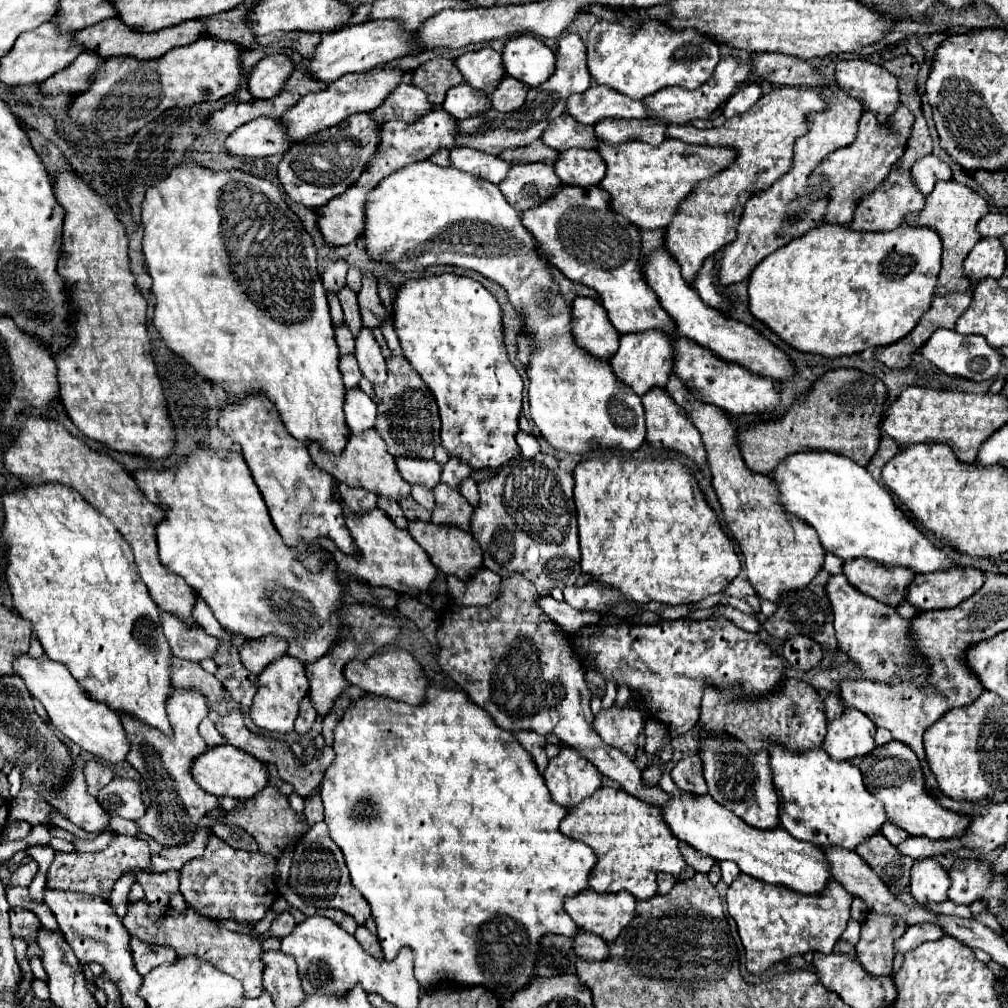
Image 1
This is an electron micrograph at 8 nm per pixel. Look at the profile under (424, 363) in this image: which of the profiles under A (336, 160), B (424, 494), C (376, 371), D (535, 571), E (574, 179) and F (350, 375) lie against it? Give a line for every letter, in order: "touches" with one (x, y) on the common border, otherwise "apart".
A: apart
B: apart
C: apart
D: touches (510, 461)
E: apart
F: apart

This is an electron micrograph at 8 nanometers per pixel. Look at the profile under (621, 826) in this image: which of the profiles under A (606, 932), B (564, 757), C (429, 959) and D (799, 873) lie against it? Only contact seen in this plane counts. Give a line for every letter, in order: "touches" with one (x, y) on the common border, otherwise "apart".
A: touches (615, 892)
B: touches (584, 799)
C: touches (583, 843)
D: touches (667, 825)

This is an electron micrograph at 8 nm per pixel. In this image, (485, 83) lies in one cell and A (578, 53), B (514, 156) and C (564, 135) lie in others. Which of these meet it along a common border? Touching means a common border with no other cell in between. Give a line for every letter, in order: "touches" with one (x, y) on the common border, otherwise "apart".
A: apart
B: apart
C: apart

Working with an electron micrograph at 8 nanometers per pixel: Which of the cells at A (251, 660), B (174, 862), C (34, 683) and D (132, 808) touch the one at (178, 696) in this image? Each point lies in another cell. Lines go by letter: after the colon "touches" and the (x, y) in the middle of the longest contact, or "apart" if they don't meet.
A: apart
B: touches (184, 843)
C: touches (125, 735)
D: touches (143, 814)

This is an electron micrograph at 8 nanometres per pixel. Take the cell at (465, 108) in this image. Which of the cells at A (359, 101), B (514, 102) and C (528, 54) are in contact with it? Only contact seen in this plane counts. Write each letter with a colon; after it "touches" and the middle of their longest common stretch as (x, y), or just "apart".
A: apart
B: touches (489, 101)
C: apart

